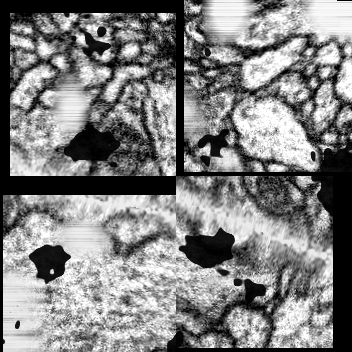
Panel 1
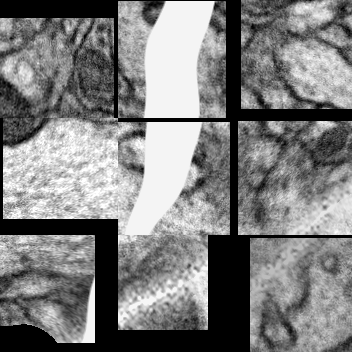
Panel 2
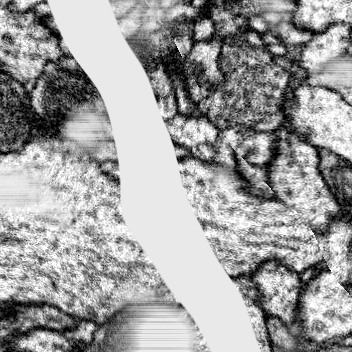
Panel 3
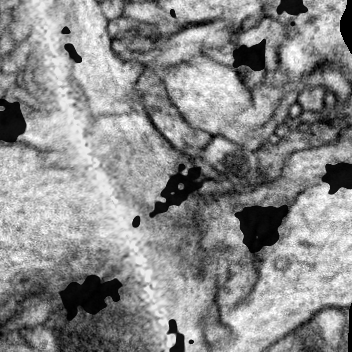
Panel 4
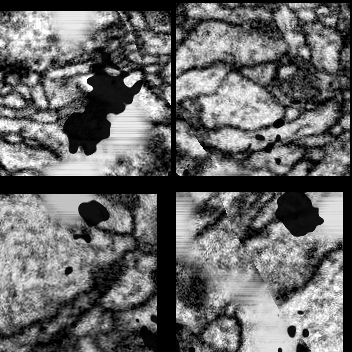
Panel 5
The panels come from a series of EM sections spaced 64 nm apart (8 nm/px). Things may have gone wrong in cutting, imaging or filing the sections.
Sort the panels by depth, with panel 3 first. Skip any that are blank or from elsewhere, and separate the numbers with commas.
3, 1, 2, 4, 5

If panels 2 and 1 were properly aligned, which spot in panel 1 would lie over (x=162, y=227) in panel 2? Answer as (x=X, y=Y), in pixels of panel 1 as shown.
(x=120, y=293)

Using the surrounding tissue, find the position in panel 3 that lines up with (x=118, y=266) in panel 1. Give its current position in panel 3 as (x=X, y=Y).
(x=98, y=206)

